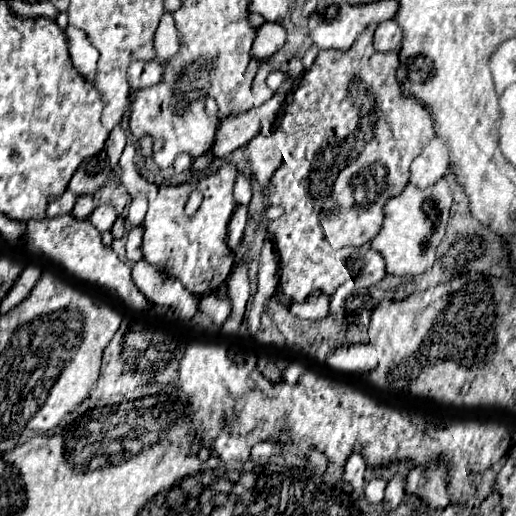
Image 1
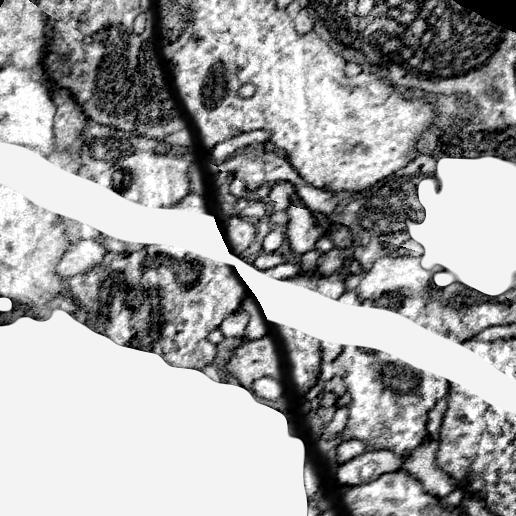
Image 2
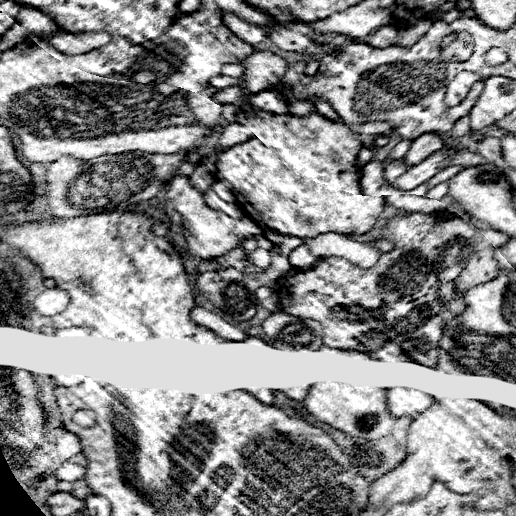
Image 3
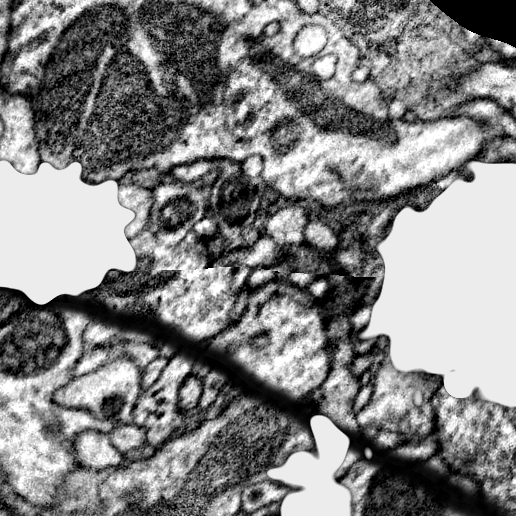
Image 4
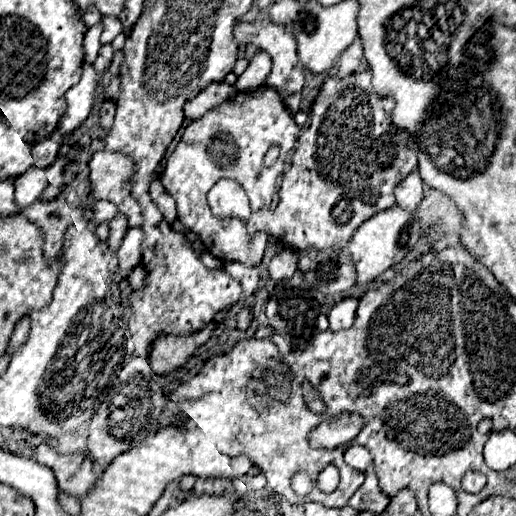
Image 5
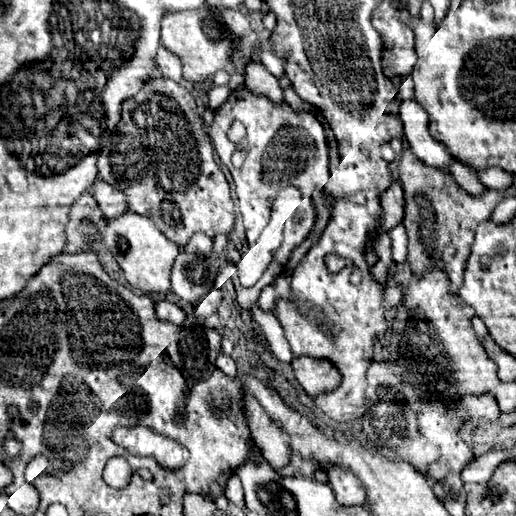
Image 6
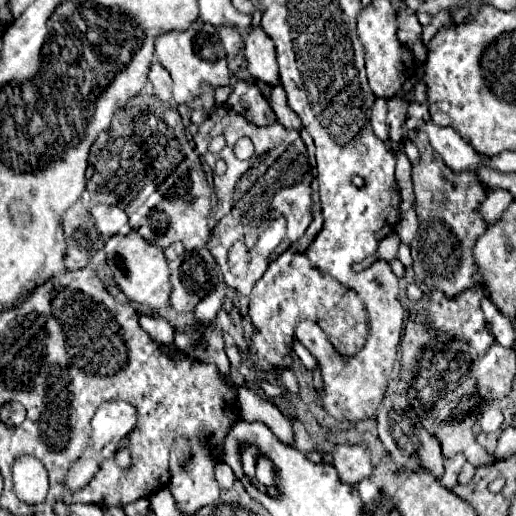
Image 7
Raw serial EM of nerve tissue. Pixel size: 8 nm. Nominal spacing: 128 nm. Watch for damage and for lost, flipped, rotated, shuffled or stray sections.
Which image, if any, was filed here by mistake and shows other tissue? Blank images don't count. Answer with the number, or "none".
none

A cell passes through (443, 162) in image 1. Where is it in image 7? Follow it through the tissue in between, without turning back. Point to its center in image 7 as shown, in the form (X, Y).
(109, 221)

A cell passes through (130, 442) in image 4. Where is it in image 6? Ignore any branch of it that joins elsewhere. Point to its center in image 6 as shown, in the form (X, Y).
(239, 25)

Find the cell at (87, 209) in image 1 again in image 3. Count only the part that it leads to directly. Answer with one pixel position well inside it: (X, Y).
(253, 36)

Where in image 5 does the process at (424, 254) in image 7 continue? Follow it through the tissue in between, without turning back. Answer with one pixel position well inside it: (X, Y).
(69, 177)

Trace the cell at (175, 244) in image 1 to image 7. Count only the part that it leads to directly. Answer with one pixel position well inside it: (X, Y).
(276, 181)

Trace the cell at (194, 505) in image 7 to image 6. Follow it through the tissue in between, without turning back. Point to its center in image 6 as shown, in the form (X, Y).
(196, 508)

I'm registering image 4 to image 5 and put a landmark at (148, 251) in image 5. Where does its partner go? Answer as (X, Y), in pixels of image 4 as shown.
(353, 322)

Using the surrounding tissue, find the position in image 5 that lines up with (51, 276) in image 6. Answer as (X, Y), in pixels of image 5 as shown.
(465, 275)

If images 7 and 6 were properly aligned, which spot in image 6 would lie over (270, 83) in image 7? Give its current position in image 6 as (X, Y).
(280, 72)

